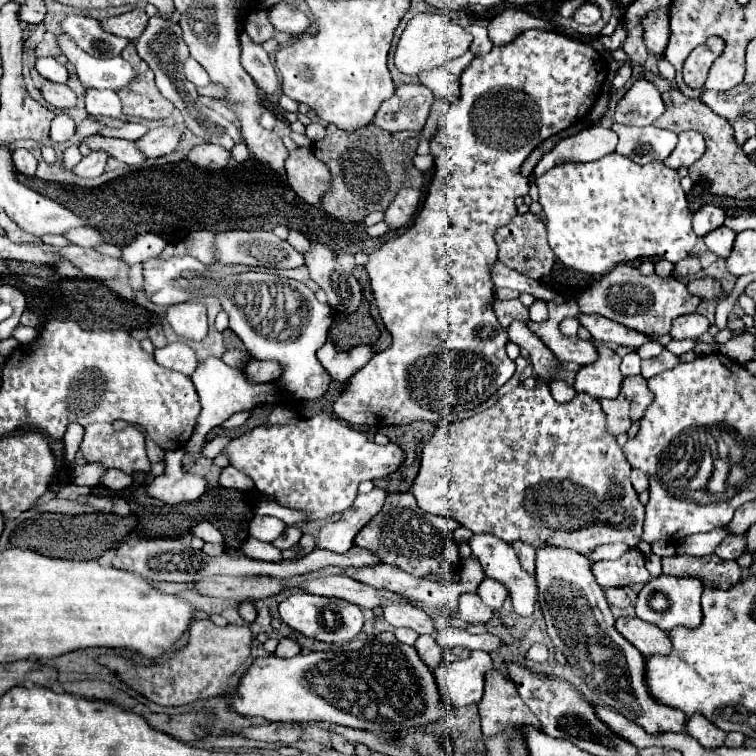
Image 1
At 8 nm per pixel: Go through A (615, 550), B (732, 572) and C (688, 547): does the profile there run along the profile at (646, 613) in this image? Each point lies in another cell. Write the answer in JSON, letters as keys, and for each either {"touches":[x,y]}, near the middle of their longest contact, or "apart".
{"A":"apart","B":{"touches":[685,577]},"C":"apart"}

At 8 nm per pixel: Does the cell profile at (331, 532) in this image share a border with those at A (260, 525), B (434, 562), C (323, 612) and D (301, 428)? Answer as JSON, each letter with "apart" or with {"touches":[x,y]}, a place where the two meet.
{"A":"apart","B":{"touches":[380,510]},"C":"apart","D":{"touches":[351,504]}}

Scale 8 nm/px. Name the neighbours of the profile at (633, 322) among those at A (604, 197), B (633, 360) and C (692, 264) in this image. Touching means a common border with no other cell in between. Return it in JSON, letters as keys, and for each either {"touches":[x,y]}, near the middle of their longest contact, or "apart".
{"A":{"touches":[616,266]},"B":"apart","C":{"touches":[676,277]}}

